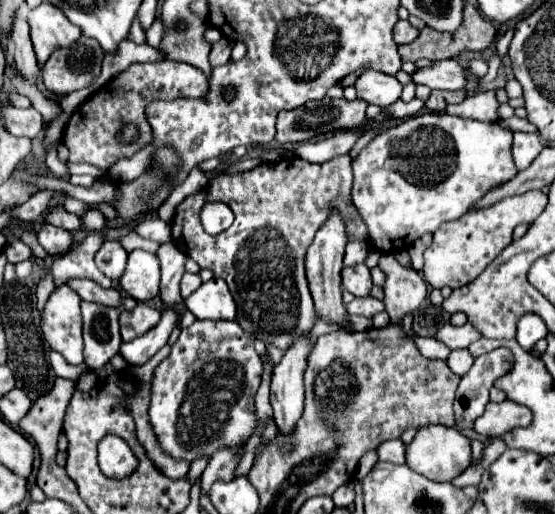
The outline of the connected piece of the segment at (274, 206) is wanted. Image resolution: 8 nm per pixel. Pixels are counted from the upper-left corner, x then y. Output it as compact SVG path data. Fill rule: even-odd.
M294 156L294 160L280 160L280 162L266 162L252 170L240 172L240 174L226 174L220 172L214 178L210 178L208 186L204 190L198 190L192 196L186 196L174 212L174 218L170 222L170 234L172 242L192 260L200 264L200 268L208 268L214 272L214 276L222 276L228 282L228 288L234 296L234 302L238 306L236 322L254 338L262 342L270 342L282 350L294 342L296 336L302 332L306 334L316 324L316 310L314 302L308 290L308 284L304 284L304 254L314 240L316 230L322 226L322 222L328 218L330 208L338 208L346 222L346 234L354 238L366 240L366 226L352 204L350 198L350 184L352 184L352 156L336 156L322 164L312 164L308 160L302 160ZM206 202L224 202L234 212L234 224L220 232L218 236L210 236L204 232L200 224L200 210ZM278 238L284 240L286 252L282 254L276 244Z

